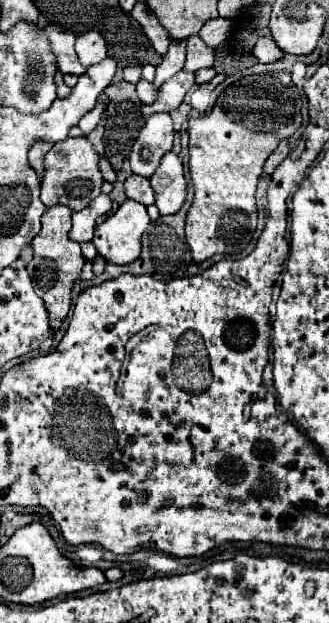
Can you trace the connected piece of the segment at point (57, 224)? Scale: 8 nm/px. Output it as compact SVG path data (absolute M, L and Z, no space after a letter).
M52 205L42 215L42 229L32 241L34 259L26 265L28 275L32 279L34 291L44 299L48 315L50 315L50 327L58 329L62 325L62 319L66 317L70 309L70 289L72 283L80 277L80 271L84 267L84 257L80 251L80 243L72 241L68 237L70 231L70 217L72 211L66 209L66 205Z

